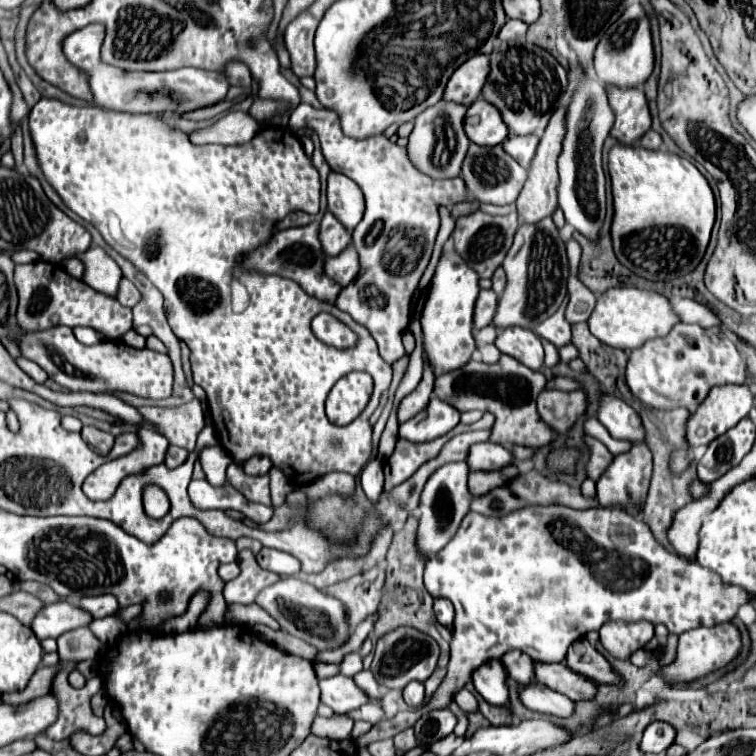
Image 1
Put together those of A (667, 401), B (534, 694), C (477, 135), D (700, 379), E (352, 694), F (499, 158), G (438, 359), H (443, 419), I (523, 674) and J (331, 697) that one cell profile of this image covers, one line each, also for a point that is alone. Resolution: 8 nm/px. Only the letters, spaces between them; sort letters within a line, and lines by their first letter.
A D
B
C
E J
F
G
H
I

